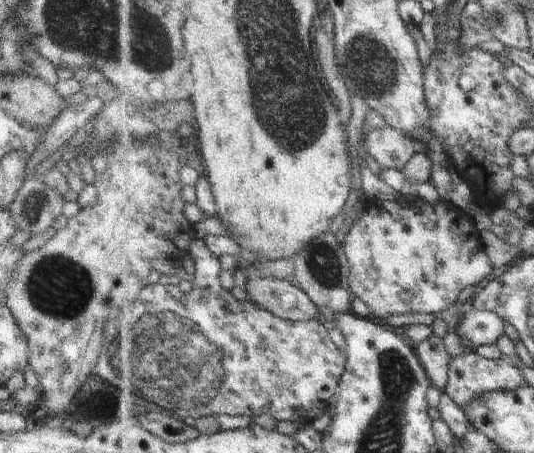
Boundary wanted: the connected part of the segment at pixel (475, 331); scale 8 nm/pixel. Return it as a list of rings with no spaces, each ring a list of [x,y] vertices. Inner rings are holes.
[[[466,309],[455,325],[455,333],[473,345],[496,345],[499,337],[505,335],[505,319],[491,311]]]

